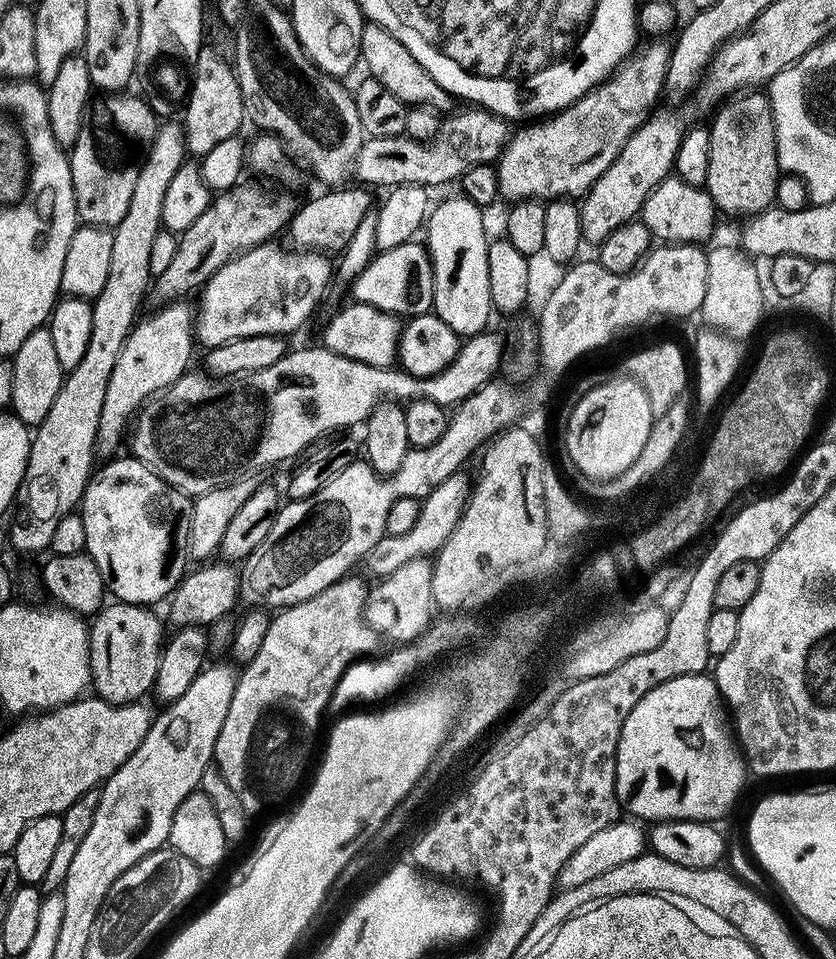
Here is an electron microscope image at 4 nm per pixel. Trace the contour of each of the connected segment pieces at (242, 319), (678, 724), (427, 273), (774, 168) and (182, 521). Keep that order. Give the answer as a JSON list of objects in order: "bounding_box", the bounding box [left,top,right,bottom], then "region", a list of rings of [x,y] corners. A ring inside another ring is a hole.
[{"bounding_box":[194,242,333,349],"region":[[[278,242],[254,245],[238,253],[199,289],[200,305],[194,308],[194,336],[204,343],[205,349],[238,338],[287,337],[288,332],[298,331],[315,314],[324,291],[333,283],[333,261],[323,252],[293,250],[274,243]]]},{"bounding_box":[616,675,746,822],"region":[[[711,675],[679,676],[670,682],[662,682],[658,686],[654,686],[654,690],[650,690],[650,694],[646,694],[646,698],[642,698],[638,702],[638,706],[634,706],[634,710],[630,710],[630,714],[622,726],[622,734],[616,751],[616,797],[620,799],[623,811],[637,821],[703,820],[705,822],[720,822],[720,819],[735,806],[736,799],[739,798],[740,791],[744,788],[744,774],[746,775],[745,757],[742,755],[741,747],[734,735],[734,728],[730,723],[729,713],[722,703],[721,693]]]},{"bounding_box":[351,240,433,318],"region":[[[411,240],[388,251],[379,251],[351,284],[352,298],[404,318],[429,313],[433,309],[432,262],[425,245],[417,242]]]},{"bounding_box":[703,90,782,218],"region":[[[760,90],[733,94],[715,109],[716,117],[708,128],[710,166],[706,166],[703,187],[721,213],[751,218],[773,207],[776,186],[782,169],[776,157],[776,131],[772,107],[767,95]]]},{"bounding_box":[78,458,190,606],"region":[[[127,458],[128,460],[112,460],[104,469],[97,471],[93,479],[88,481],[88,489],[84,492],[84,499],[78,505],[78,511],[82,522],[86,526],[86,551],[90,558],[94,558],[94,562],[98,566],[98,570],[102,574],[102,578],[106,581],[106,588],[109,593],[112,592],[117,601],[121,604],[142,604],[145,606],[156,606],[159,600],[167,601],[172,596],[185,575],[184,560],[186,561],[185,548],[188,542],[190,500],[183,492],[179,492],[172,485],[165,482],[153,468],[147,468],[144,463],[135,458]]]}]

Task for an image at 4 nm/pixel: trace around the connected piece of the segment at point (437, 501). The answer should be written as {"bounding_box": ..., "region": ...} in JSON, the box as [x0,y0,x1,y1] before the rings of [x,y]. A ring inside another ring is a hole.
{"bounding_box":[364,470,472,578],"region":[[[462,470],[455,472],[445,482],[440,483],[421,501],[418,520],[414,522],[414,526],[404,535],[385,535],[365,557],[364,566],[376,574],[376,577],[383,578],[408,561],[423,559],[438,552],[446,538],[453,533],[471,496],[472,480],[465,474]]]}

